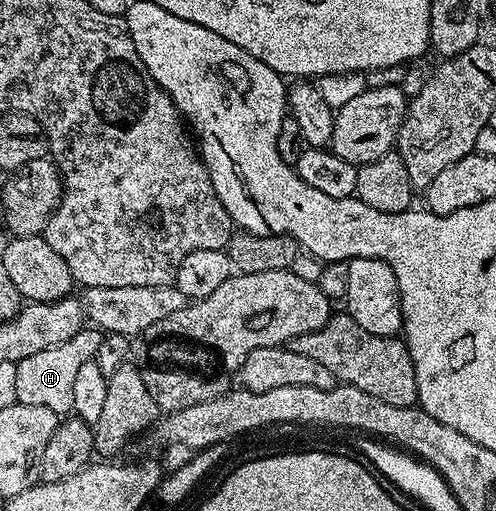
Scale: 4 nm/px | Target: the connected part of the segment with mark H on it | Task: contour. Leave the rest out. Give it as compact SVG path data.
M85 325L78 333L74 333L74 337L70 337L70 341L42 349L42 353L33 353L31 357L26 357L26 361L16 364L16 402L22 405L42 405L42 409L50 409L57 417L67 416L72 411L76 375L82 365L86 365L86 361L96 358L104 334L95 326Z

